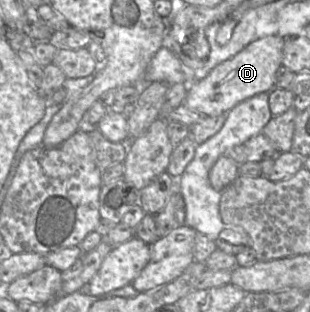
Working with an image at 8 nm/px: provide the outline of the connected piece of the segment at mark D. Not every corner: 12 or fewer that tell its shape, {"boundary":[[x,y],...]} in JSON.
{"boundary":[[259,38],[204,78],[184,104],[227,114],[275,87],[286,38]]}

